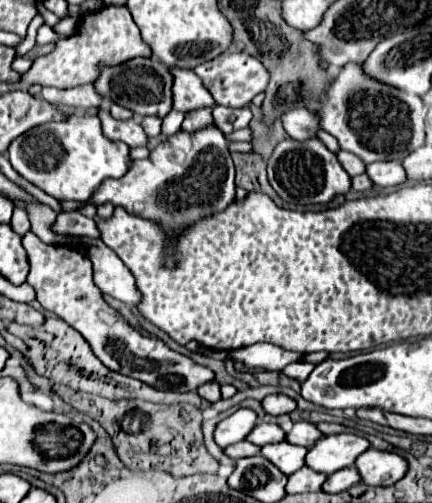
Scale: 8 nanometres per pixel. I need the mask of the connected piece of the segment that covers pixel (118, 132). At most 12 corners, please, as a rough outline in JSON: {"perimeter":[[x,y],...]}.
{"perimeter":[[98,109],[102,131],[112,141],[142,147],[148,137],[138,119],[118,121]]}

